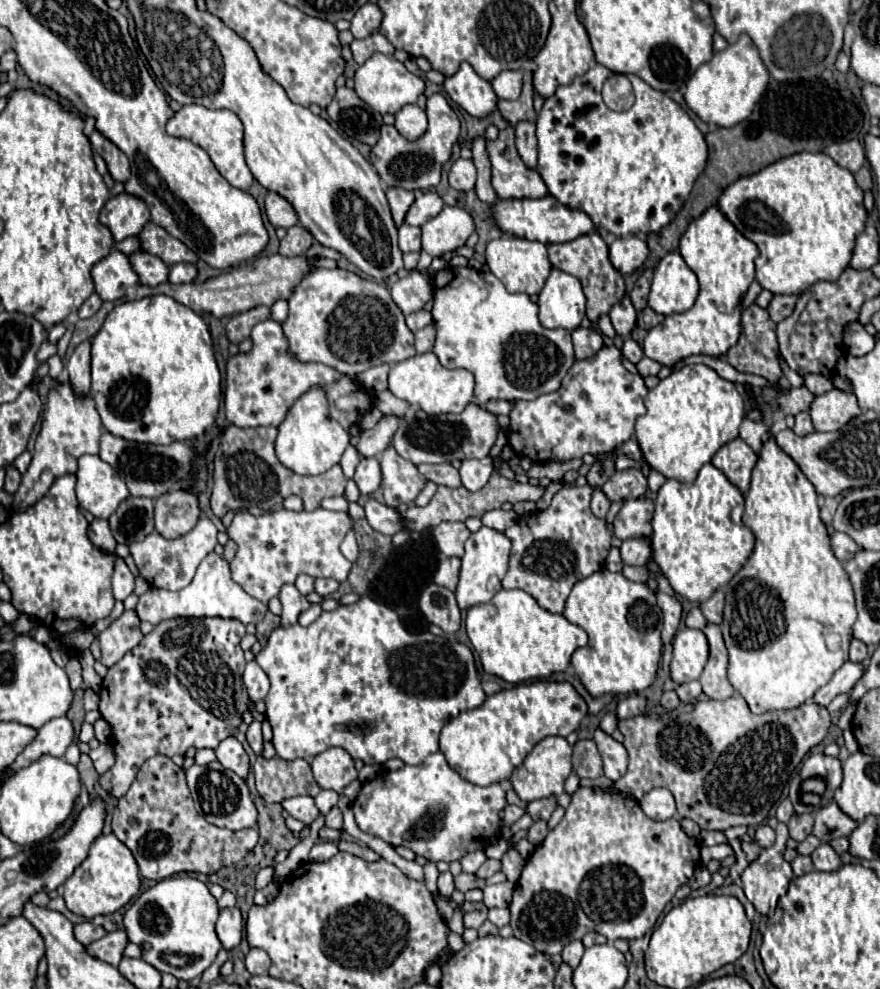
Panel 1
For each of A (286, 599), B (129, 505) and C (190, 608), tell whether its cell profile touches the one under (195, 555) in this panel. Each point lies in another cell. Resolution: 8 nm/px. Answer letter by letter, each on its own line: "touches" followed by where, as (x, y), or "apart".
A: apart
B: touches (143, 539)
C: touches (189, 583)

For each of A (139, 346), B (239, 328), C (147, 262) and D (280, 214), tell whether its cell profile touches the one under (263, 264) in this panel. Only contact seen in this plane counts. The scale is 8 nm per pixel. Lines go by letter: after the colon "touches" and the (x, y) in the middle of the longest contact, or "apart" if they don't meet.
A: touches (173, 298)
B: touches (249, 309)
C: touches (152, 286)
D: apart

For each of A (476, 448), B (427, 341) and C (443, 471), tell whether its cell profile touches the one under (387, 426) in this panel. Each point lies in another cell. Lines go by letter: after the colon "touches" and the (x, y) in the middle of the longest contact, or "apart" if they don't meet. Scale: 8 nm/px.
A: touches (395, 431)
B: apart
C: apart

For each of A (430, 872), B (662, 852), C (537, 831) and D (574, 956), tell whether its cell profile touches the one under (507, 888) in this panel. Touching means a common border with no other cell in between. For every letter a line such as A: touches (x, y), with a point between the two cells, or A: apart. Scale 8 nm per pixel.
A: apart
B: touches (512, 896)
C: apart
D: apart

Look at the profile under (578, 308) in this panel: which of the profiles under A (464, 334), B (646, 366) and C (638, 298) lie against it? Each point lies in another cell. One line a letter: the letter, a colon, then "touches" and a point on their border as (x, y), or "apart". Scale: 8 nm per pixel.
A: touches (545, 326)
B: apart
C: apart

